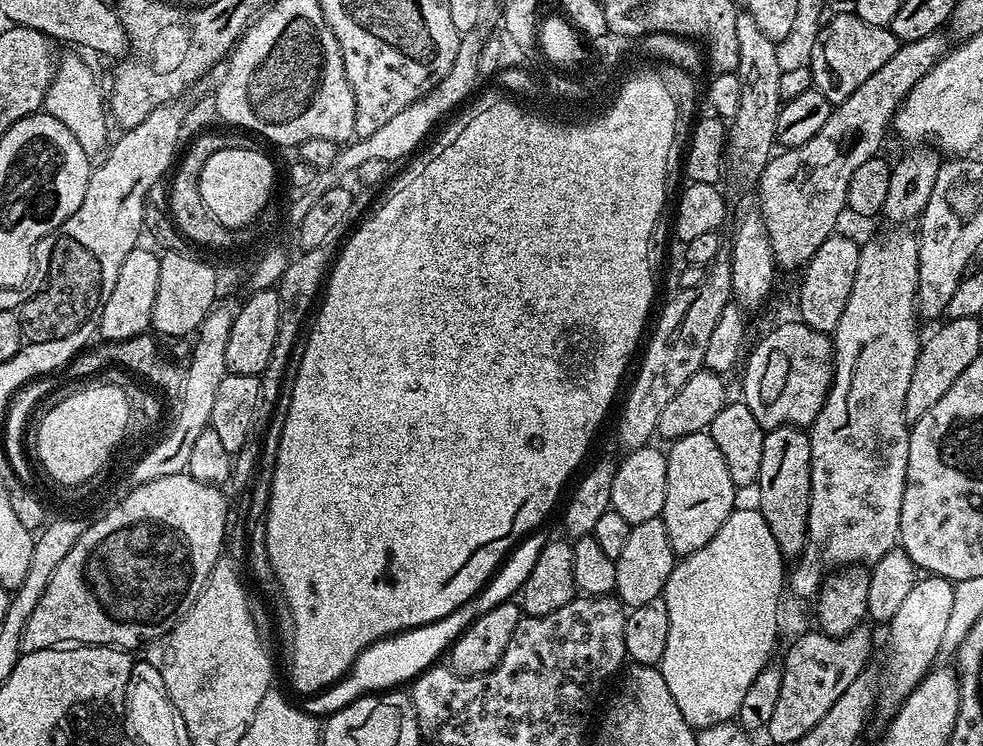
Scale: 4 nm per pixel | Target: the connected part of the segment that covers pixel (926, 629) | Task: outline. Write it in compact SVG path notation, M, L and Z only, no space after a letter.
M925 575L917 579L914 590L906 594L898 614L887 625L888 657L884 660L884 673L880 676L880 697L876 704L885 718L895 716L905 698L924 681L924 675L937 663L936 655L946 644L946 626L950 622L950 609L954 607L953 581L941 576Z

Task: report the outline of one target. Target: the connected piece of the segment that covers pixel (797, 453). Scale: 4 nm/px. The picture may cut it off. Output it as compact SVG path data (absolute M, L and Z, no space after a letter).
M773 428L765 431L762 442L762 470L758 481L760 488L760 513L766 519L766 524L778 542L779 550L786 558L799 557L807 543L808 533L808 503L810 502L810 438L802 428Z

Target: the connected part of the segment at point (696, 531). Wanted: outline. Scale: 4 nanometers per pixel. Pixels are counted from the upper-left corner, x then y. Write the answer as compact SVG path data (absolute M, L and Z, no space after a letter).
M707 431L686 434L671 441L667 447L666 502L662 519L672 551L683 558L691 552L702 550L702 546L718 534L722 522L726 522L737 507L738 489L730 478L730 470L726 470L722 450L718 450L714 438Z

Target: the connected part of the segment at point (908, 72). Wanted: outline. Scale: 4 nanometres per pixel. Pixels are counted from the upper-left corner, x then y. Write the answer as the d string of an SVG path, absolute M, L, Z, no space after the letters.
M943 31L926 34L926 38L905 40L894 58L884 65L850 98L833 107L830 118L810 142L802 142L797 148L777 151L762 170L758 193L758 211L770 238L772 253L781 269L803 269L818 246L837 231L836 223L846 212L846 190L850 186L850 174L881 150L884 134L889 132L896 111L914 90L914 86L945 55Z

